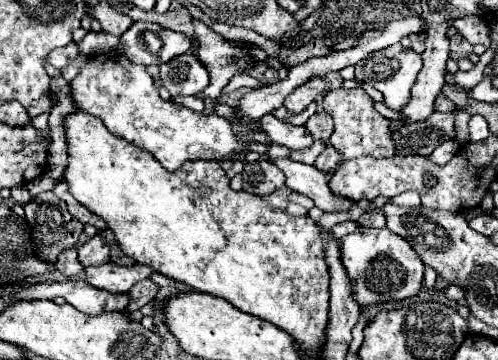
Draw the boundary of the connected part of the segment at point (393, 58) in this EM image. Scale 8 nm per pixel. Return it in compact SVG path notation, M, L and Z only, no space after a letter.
M393 44L393 46L387 46L383 50L377 50L377 52L369 54L365 60L361 60L355 66L355 76L359 80L371 84L379 92L383 92L387 108L401 110L409 102L409 90L411 90L411 86L417 80L421 64L423 64L423 60L421 60L421 56L415 50L403 48L403 44Z

